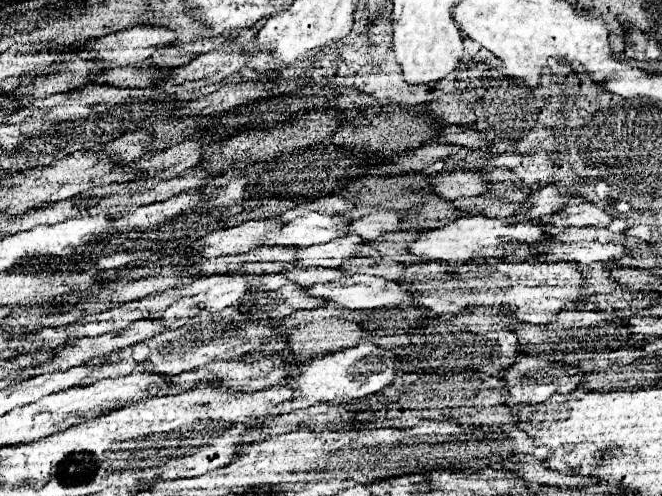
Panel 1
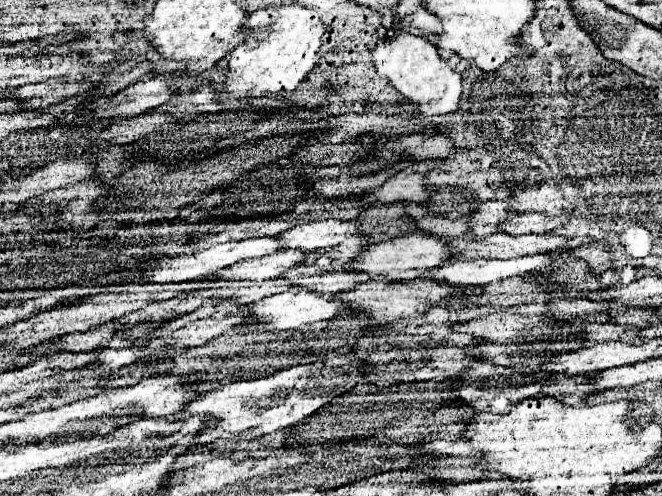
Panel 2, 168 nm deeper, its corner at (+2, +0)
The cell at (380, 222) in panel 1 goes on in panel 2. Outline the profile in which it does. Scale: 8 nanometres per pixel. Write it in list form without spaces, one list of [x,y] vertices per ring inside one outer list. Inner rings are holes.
[[[317,220],[307,224],[297,224],[287,232],[279,234],[285,240],[285,248],[301,248],[301,250],[319,250],[329,248],[333,244],[343,242],[343,238],[357,236],[359,222],[357,220]]]

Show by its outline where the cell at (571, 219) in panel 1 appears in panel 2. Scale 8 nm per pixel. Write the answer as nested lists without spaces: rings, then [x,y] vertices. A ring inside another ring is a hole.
[[[525,212],[525,214],[515,214],[507,218],[505,222],[499,224],[499,228],[507,234],[519,236],[519,234],[549,234],[561,224],[569,222],[569,212],[561,212],[559,216],[547,216],[547,214],[535,214],[535,212]]]

